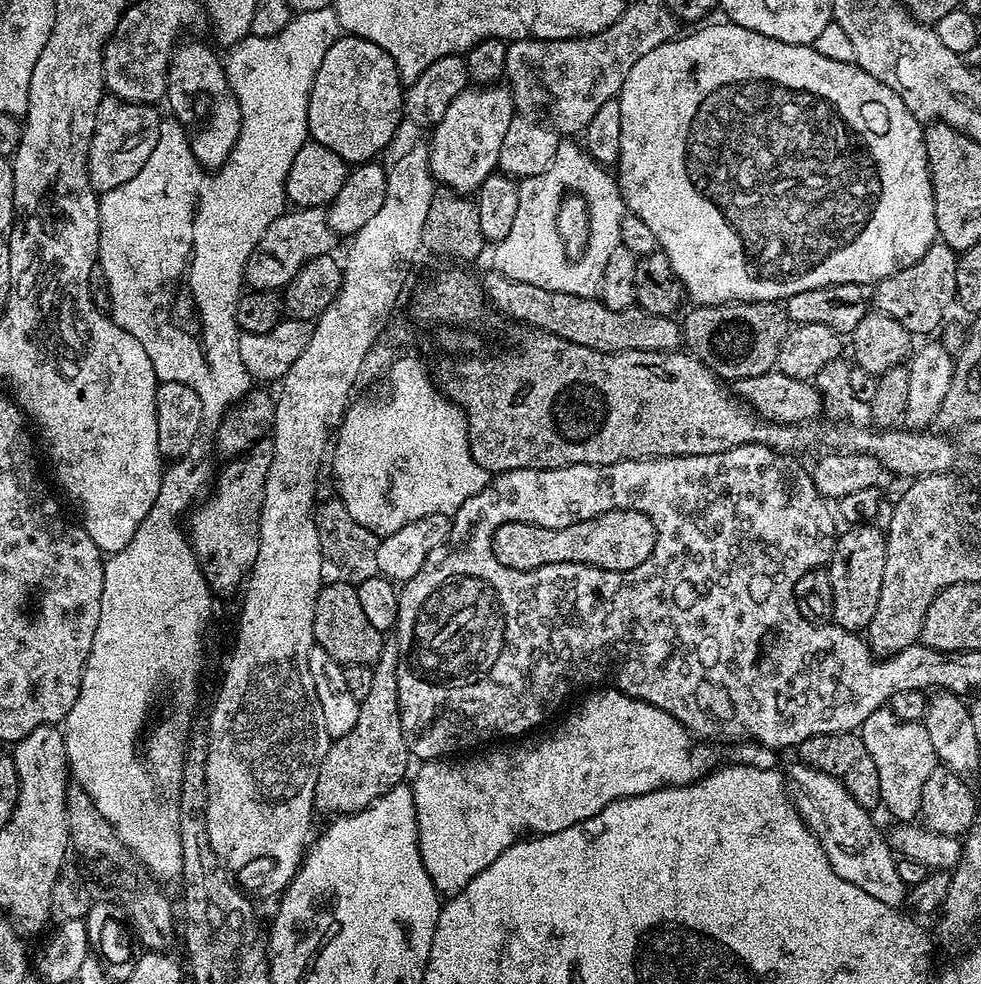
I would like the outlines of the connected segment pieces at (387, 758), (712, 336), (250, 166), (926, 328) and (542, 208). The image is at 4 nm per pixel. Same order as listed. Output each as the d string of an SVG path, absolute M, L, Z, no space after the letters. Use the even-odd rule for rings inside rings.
M381 654L371 665L374 679L370 681L370 694L360 701L358 722L350 731L343 733L340 740L333 739L326 754L320 758L318 782L314 794L314 808L317 813L332 812L336 816L348 816L351 812L361 812L369 808L382 794L405 779L410 753L400 721L398 706L398 678L395 659Z
M745 300L743 302L733 302L730 304L702 304L699 306L689 307L689 312L683 313L684 320L682 319L682 344L685 349L691 355L695 356L697 360L703 362L703 364L712 371L715 376L719 376L721 381L733 382L740 379L754 378L755 375L766 374L773 371L776 368L776 359L778 358L778 350L782 346L782 338L786 338L790 327L790 321L788 315L785 312L785 305L780 302L773 302L771 300Z
M329 6L322 10L295 13L288 25L277 36L253 36L251 34L245 36L244 39L227 49L228 57L224 56L222 60L225 78L228 79L231 91L237 98L237 104L242 114L240 133L237 136L235 148L228 155L228 161L215 170L205 170L196 161L196 156L191 150L189 133L185 131L183 125L175 118L164 118L160 121L158 146L154 146L154 150L150 150L150 158L146 158L142 170L138 170L138 174L134 174L134 178L130 178L126 183L113 184L107 189L109 192L101 191L99 193L100 255L98 268L99 271L104 271L104 280L108 283L108 296L112 299L112 309L110 309L112 321L118 326L122 326L122 330L126 330L126 334L134 334L134 338L138 338L138 342L142 342L142 350L146 350L146 354L150 354L150 362L154 366L157 381L182 382L186 386L190 386L190 390L194 390L194 394L198 394L198 398L202 402L202 414L205 421L219 421L233 405L240 404L253 387L253 378L246 370L246 366L242 366L242 354L238 354L238 342L242 333L236 326L236 304L239 302L242 289L246 284L248 259L251 258L253 252L259 249L260 239L266 234L270 222L277 220L286 211L284 194L286 174L290 174L294 154L298 154L298 150L302 150L302 146L309 143L310 140L308 99L312 83L328 48L334 46L341 35L342 29L336 17L336 9Z
M937 242L931 244L910 266L890 274L885 280L875 285L873 296L870 296L875 311L888 315L900 323L906 331L917 337L932 332L944 320L948 307L956 300L956 261L958 254L949 244Z
M562 138L546 171L519 181L518 209L512 230L495 247L498 256L496 268L504 275L511 275L514 281L530 282L556 293L590 298L599 291L610 255L621 247L621 222L627 213L627 204L617 179L613 175L611 177L607 173L609 171L593 157L582 156L578 152L579 145L575 139ZM567 194L584 199L588 212L587 246L575 258L566 250L564 240L558 234L560 207Z

